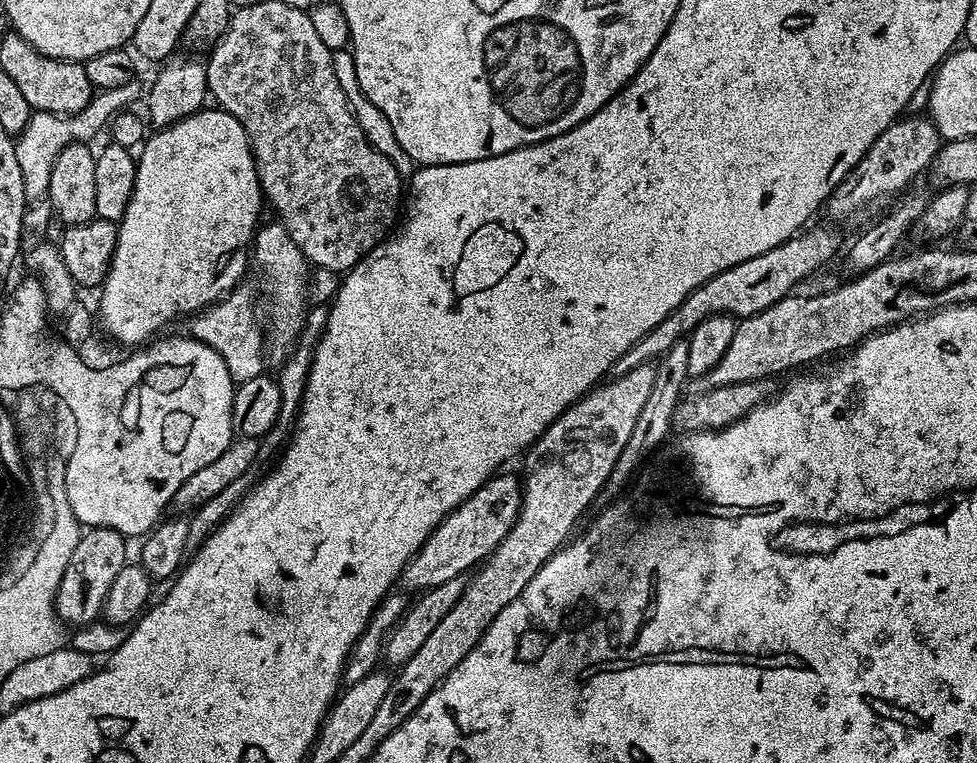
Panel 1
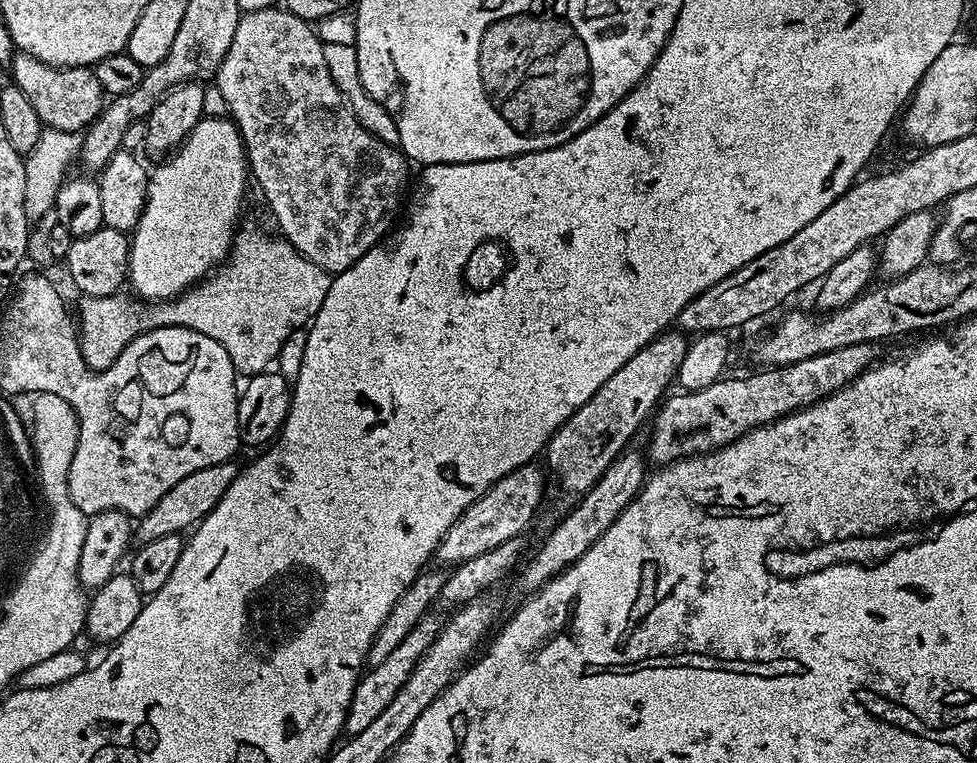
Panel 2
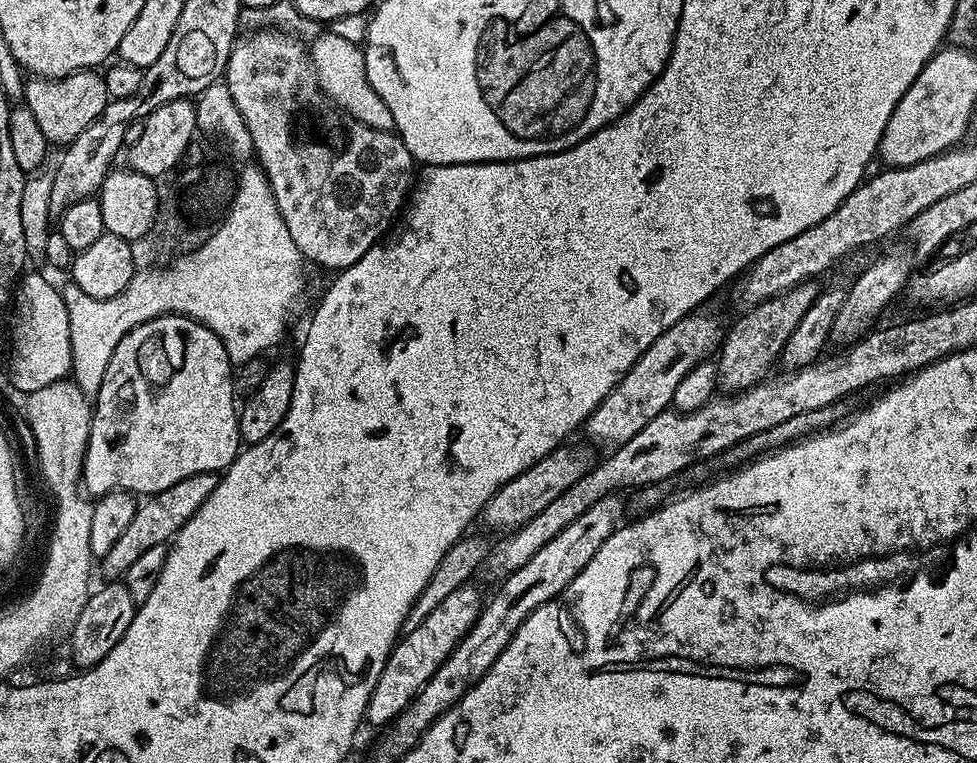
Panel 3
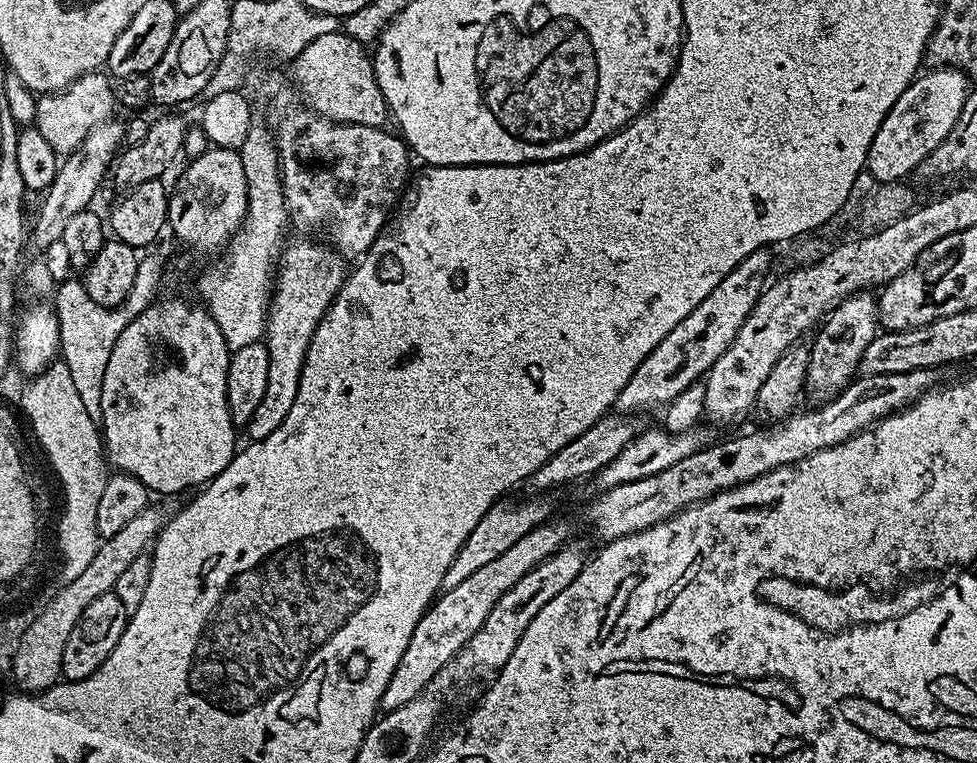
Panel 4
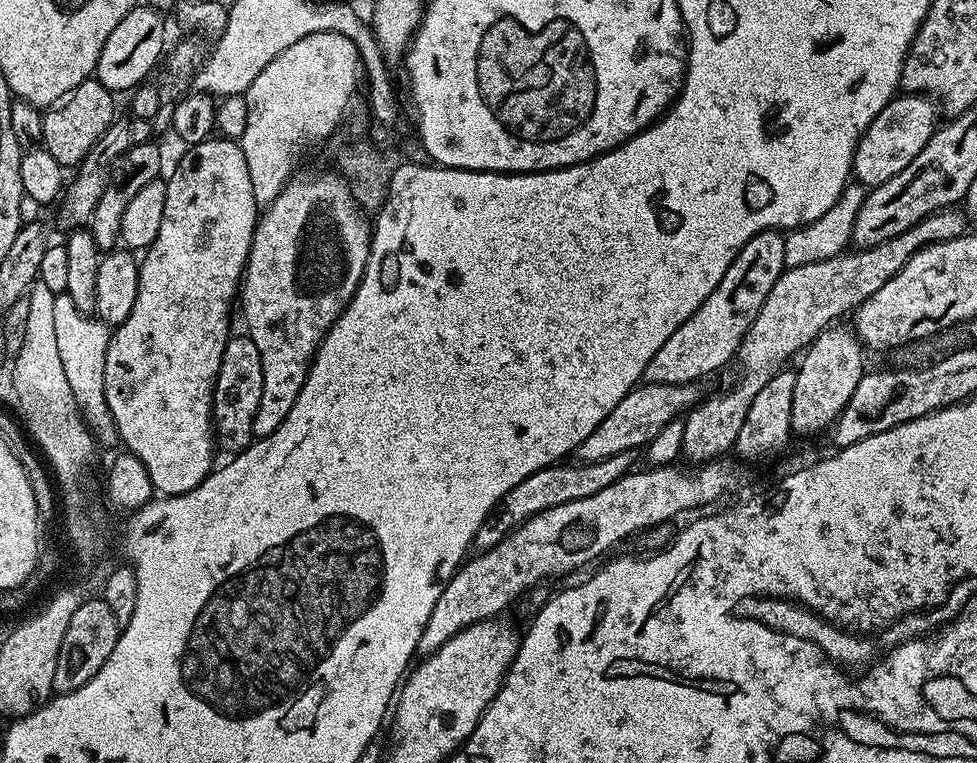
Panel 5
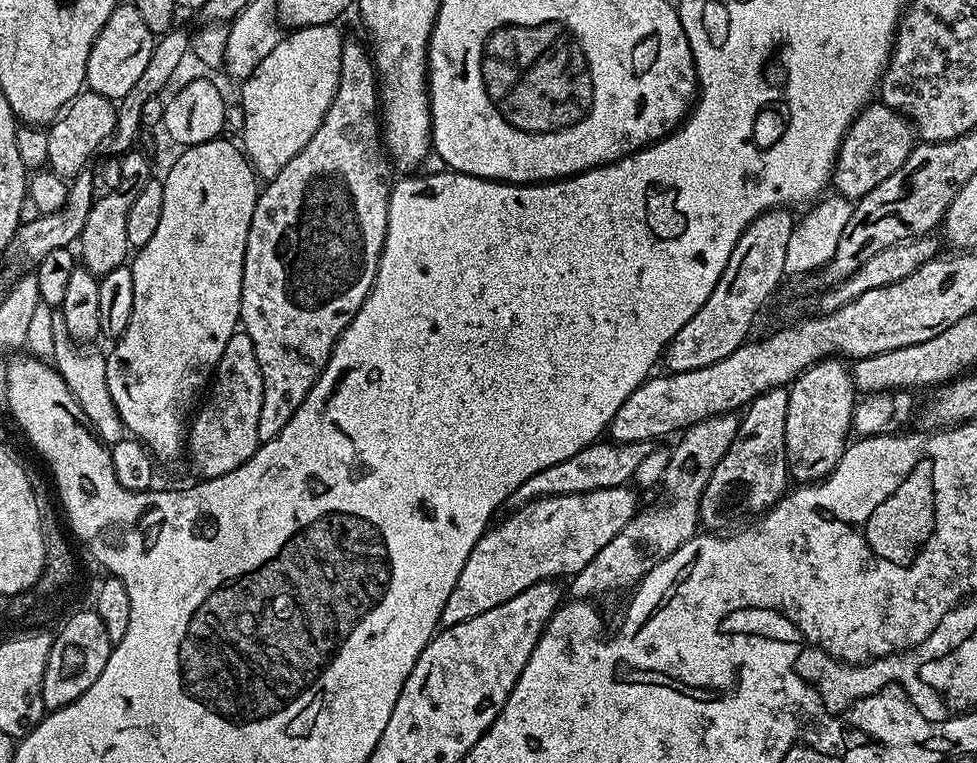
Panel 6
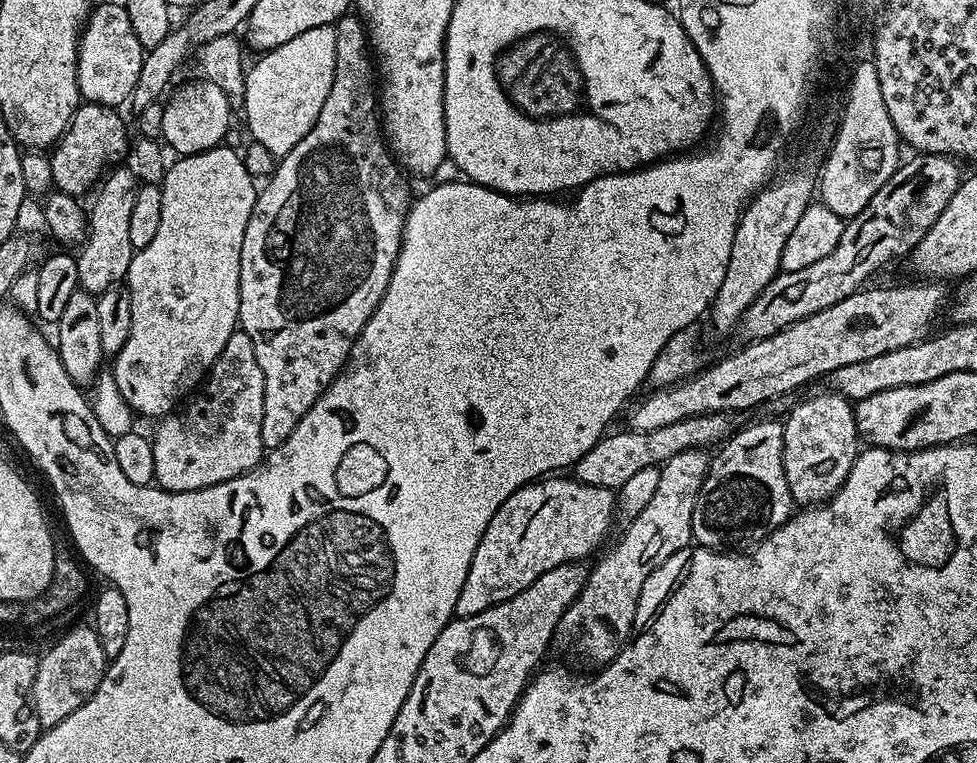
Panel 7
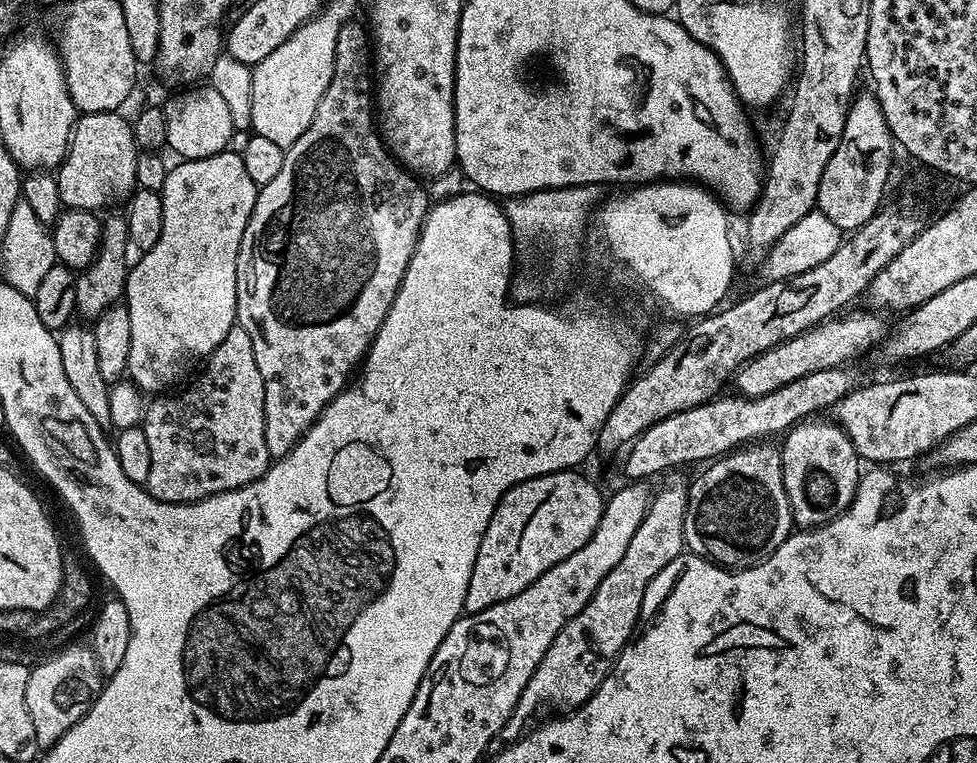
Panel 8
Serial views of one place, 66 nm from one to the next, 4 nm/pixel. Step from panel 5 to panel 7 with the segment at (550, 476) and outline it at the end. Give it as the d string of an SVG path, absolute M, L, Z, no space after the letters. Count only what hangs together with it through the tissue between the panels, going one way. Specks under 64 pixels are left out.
M711 412L701 416L688 416L682 422L672 422L670 426L658 426L658 430L613 431L604 435L593 448L586 450L582 458L578 458L574 466L575 479L590 486L619 490L633 474L638 474L638 470L646 470L646 466L659 468L661 464L674 458L674 454L682 454L691 448L708 450L711 449L711 444L723 445L734 431L732 420L733 417L729 413Z

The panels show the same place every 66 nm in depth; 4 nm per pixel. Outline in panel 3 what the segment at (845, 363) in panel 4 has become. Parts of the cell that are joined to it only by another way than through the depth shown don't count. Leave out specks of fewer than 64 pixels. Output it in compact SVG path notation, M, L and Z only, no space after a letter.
M898 244L889 252L884 252L856 281L852 284L852 289L849 287L844 295L842 302L842 310L838 310L838 314L834 318L832 333L830 335L831 343L839 346L851 346L857 340L867 336L873 331L874 325L877 323L876 315L895 298L896 295L901 295L901 292L907 285L909 276L913 275L914 267L912 268L912 252L911 247L903 248Z

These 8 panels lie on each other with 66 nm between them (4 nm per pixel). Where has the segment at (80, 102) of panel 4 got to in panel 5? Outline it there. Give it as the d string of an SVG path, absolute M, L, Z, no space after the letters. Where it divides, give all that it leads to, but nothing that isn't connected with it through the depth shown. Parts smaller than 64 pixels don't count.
M94 78L83 80L72 92L68 93L66 99L59 106L53 106L43 113L44 121L38 124L38 136L40 128L40 136L42 146L50 154L54 154L54 158L61 166L79 165L80 161L93 146L102 138L102 134L106 134L108 127L117 119L116 113L117 97L106 86L102 86L102 82L98 82Z

